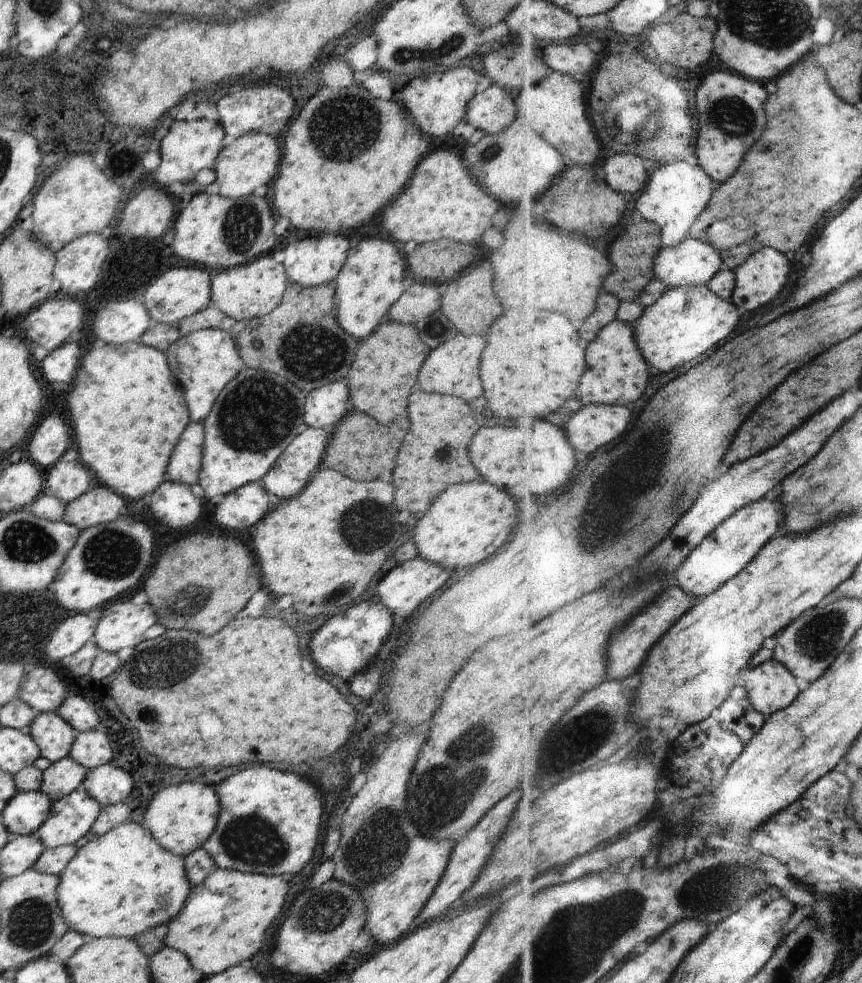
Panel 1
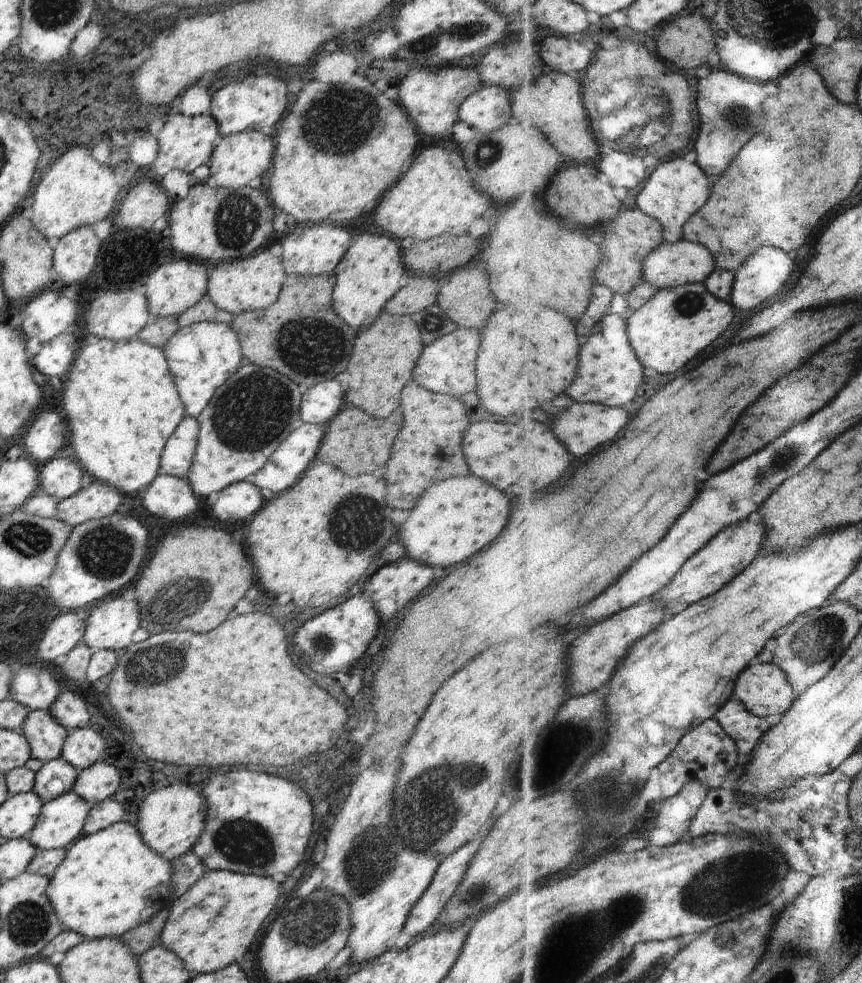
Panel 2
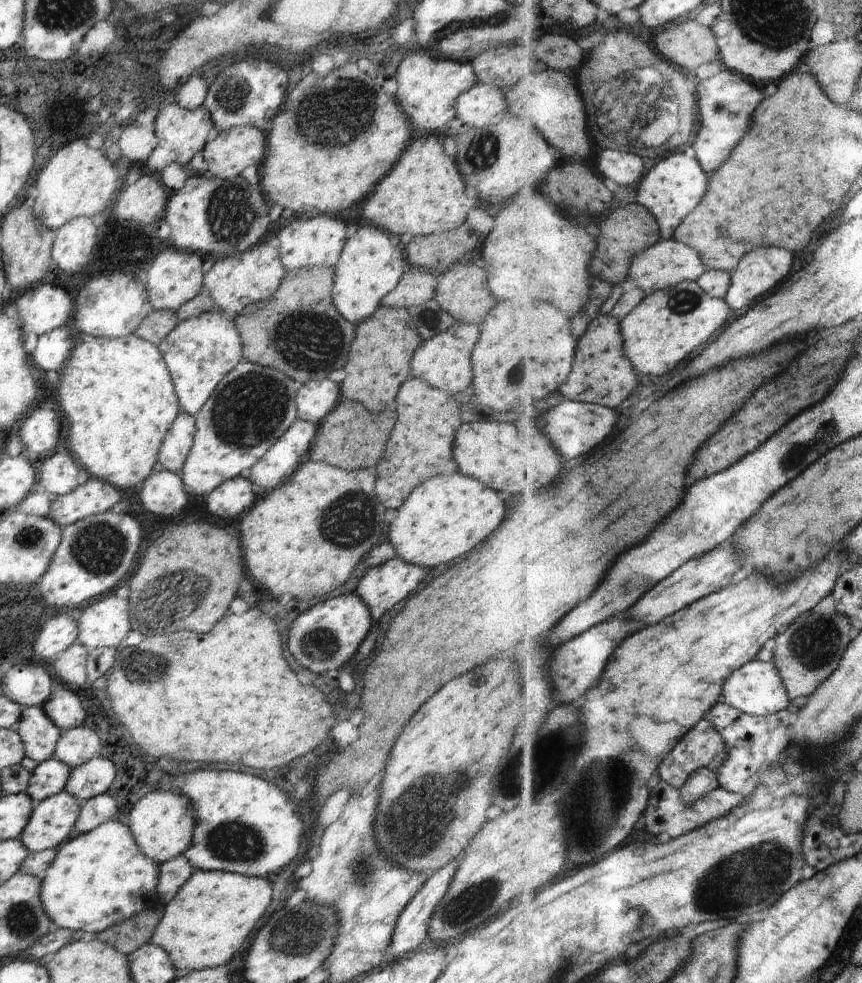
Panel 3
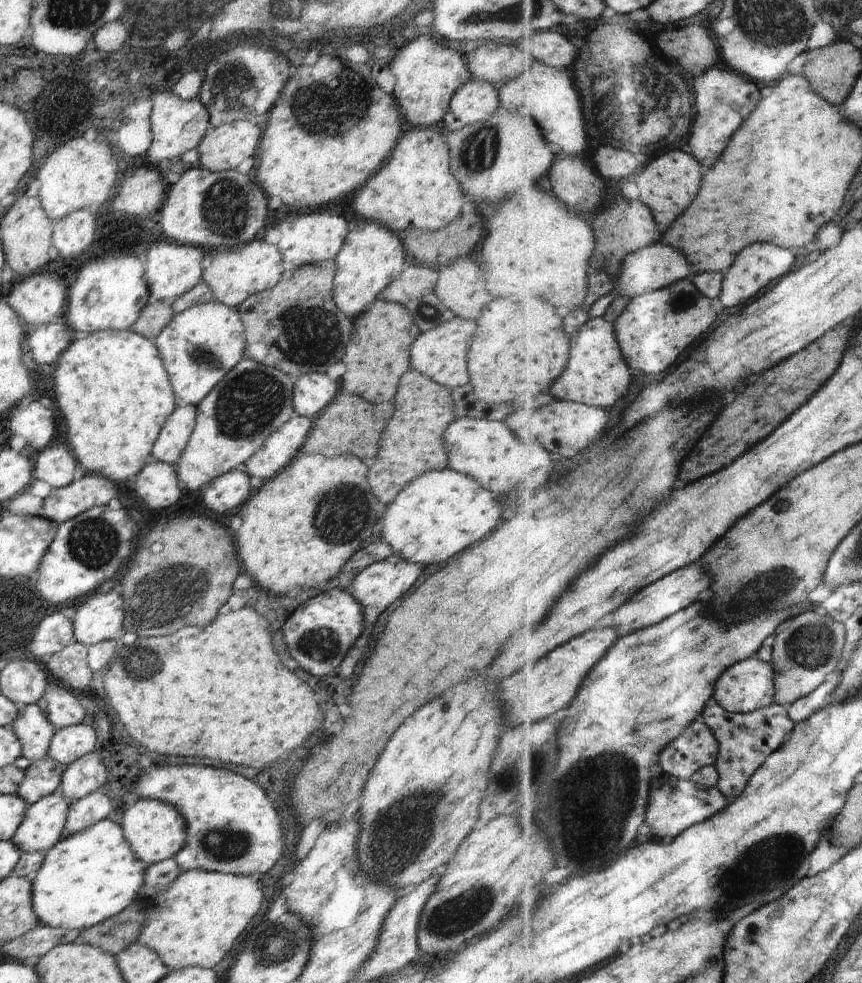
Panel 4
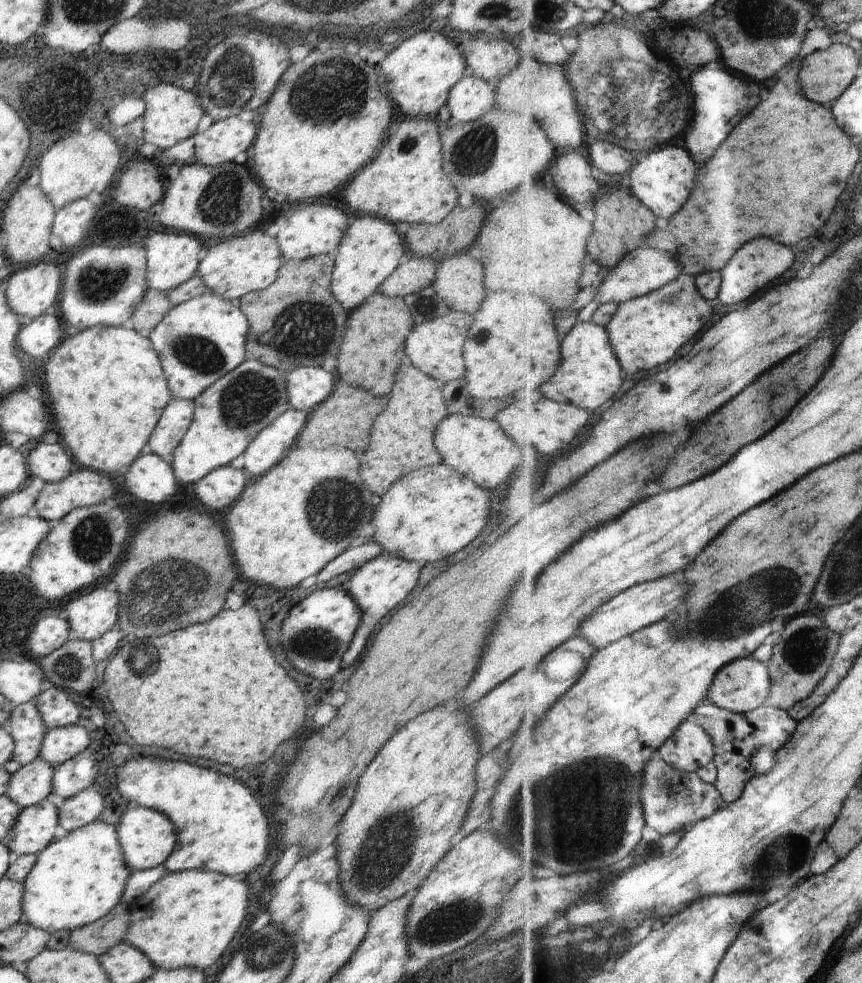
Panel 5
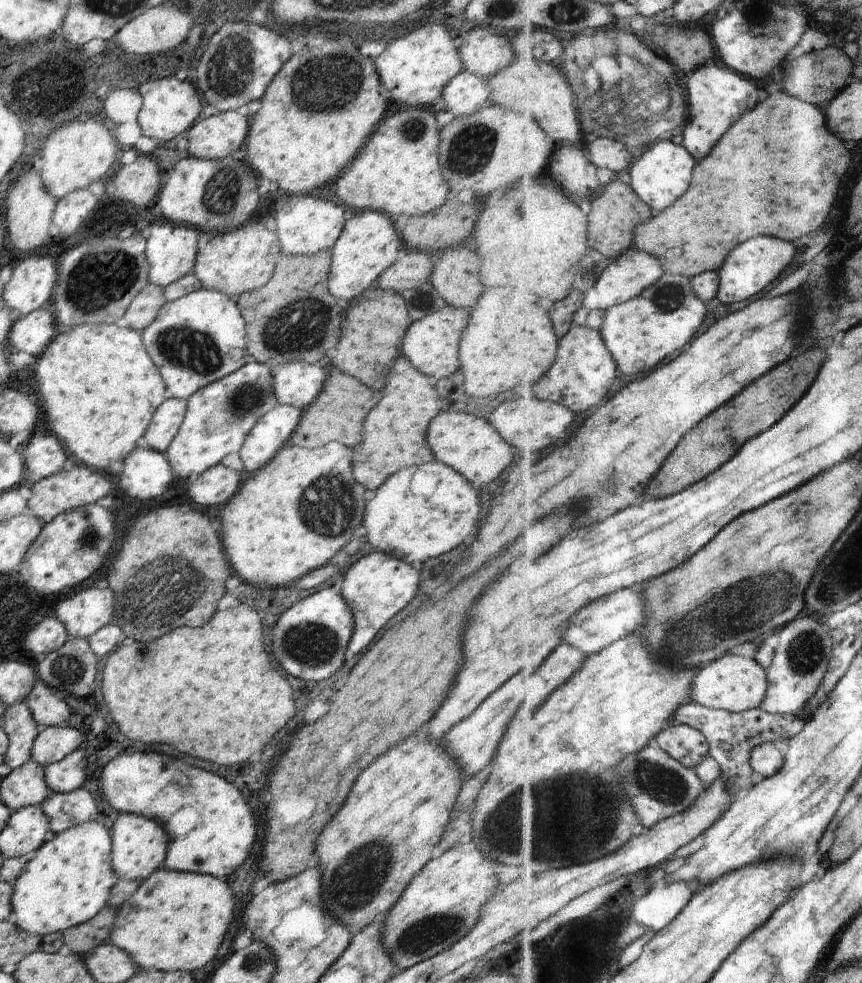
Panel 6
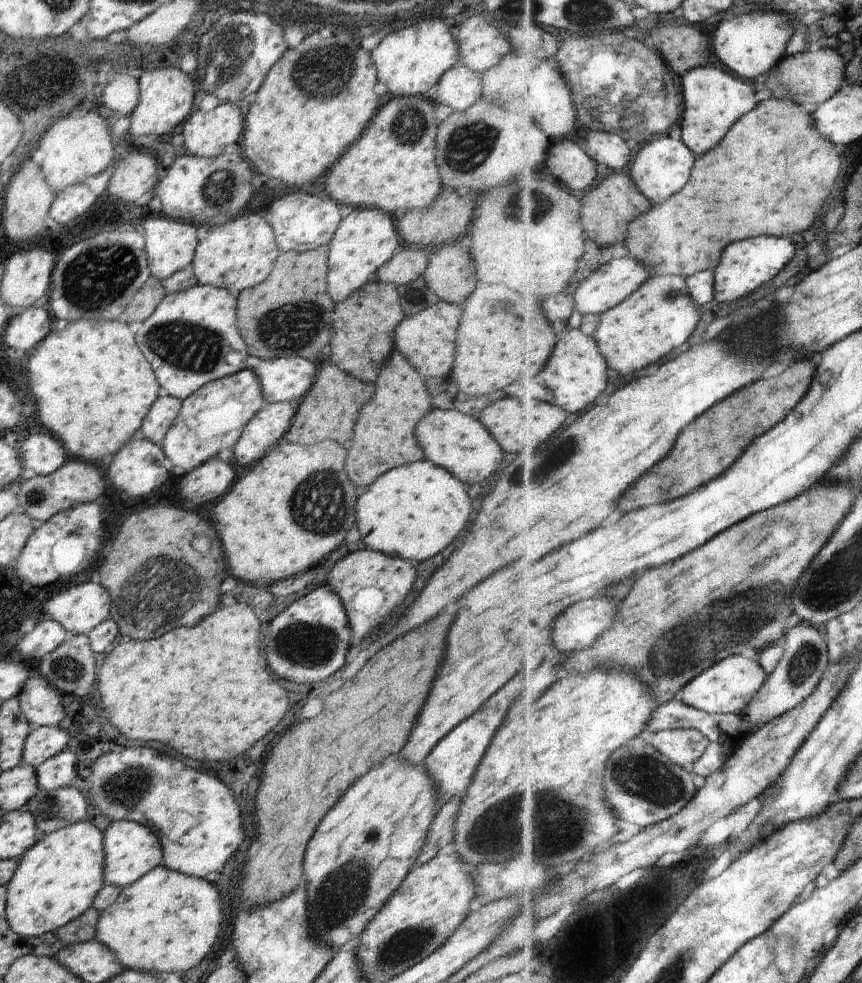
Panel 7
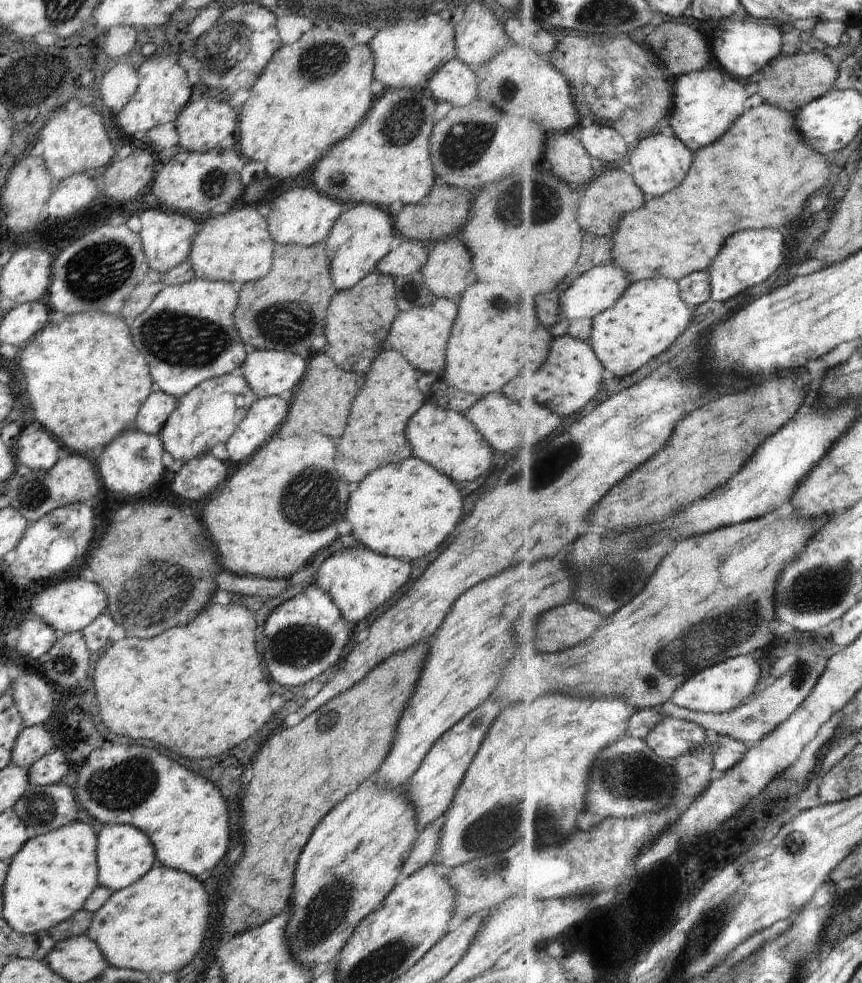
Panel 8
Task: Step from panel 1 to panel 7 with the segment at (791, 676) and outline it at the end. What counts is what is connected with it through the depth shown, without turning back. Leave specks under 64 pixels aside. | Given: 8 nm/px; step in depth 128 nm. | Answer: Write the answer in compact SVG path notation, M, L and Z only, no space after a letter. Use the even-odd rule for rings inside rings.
M747 656L726 658L712 669L696 677L680 694L680 699L688 705L710 713L733 713L744 715L755 700L760 690L768 683L769 675L764 666Z

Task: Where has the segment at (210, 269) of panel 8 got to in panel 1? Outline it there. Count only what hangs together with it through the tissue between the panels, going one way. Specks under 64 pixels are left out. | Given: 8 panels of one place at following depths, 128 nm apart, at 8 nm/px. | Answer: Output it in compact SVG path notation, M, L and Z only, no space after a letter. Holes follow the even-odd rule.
M271 254L258 256L250 263L236 266L236 268L218 271L211 277L210 298L212 304L235 321L248 321L252 318L260 318L270 314L278 304L282 302L282 297L290 283L283 264L280 264L272 258Z

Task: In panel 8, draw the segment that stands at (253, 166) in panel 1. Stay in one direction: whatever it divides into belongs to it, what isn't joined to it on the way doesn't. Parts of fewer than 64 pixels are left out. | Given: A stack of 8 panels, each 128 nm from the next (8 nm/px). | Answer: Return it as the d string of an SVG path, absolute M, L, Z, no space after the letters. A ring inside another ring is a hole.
M204 94L197 102L184 106L175 122L180 147L185 148L186 151L206 153L219 147L220 143L229 136L234 136L236 124L239 122L239 112L228 102L212 100Z

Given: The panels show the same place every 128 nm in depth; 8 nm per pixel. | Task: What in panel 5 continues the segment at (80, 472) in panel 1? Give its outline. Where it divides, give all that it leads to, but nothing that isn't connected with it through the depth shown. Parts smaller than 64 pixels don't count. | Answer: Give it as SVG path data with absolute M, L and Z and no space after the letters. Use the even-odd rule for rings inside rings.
M37 441L36 447L26 454L29 474L33 478L38 476L46 483L60 482L72 472L74 459L62 443Z

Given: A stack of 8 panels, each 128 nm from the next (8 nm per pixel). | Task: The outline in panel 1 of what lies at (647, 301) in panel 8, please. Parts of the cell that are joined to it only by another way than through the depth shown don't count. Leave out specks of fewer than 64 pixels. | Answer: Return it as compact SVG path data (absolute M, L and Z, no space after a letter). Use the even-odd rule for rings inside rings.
M709 285L672 287L654 306L647 307L646 314L634 325L636 340L652 368L672 370L730 338L740 326L742 312L736 303L722 298Z

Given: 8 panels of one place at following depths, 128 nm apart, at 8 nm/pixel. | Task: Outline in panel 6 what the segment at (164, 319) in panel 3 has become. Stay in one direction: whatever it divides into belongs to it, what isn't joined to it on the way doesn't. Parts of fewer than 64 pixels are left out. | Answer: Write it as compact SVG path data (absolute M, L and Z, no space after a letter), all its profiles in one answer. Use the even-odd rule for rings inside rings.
M148 283L132 300L126 313L115 324L131 330L144 331L158 317L159 311L167 304L163 288Z

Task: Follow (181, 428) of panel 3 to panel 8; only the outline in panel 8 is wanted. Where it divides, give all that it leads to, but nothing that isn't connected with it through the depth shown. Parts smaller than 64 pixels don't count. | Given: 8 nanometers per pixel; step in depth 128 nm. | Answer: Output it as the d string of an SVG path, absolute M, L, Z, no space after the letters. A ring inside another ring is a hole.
M162 391L152 392L136 414L134 427L146 434L158 435L164 422L176 408L178 399Z

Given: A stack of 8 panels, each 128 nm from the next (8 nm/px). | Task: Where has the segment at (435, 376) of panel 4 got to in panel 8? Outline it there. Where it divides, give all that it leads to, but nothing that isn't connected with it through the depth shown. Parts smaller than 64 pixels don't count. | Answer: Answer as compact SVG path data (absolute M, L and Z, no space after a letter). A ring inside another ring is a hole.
M436 297L434 302L416 306L412 310L399 311L392 320L386 347L402 353L408 364L419 373L441 374L446 366L446 344L457 312L456 299L443 297Z

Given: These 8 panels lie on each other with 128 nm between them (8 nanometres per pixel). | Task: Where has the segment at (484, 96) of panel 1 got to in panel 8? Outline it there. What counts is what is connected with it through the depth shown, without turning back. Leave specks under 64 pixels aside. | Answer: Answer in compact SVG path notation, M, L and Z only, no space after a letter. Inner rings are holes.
M456 58L432 76L426 90L437 103L466 107L478 98L478 84L474 69Z

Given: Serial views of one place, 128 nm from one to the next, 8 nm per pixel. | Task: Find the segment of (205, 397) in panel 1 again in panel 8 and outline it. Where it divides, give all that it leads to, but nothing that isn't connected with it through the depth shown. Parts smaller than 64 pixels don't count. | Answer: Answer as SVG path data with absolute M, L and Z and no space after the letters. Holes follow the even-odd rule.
M195 277L194 279L190 280L190 282L184 282L184 284L165 286L155 296L150 306L148 306L148 310L144 310L144 312L136 316L136 318L127 321L132 342L134 342L134 346L136 346L138 352L144 356L144 360L146 361L146 364L148 364L150 376L152 377L152 380L158 384L160 391L170 394L178 399L180 396L188 394L192 388L196 388L196 386L201 384L201 382L210 380L211 378L218 378L219 376L224 376L228 373L237 372L241 368L246 358L247 347L242 342L239 332L235 327L234 312L238 306L238 296L239 293L237 287L233 284L230 284L230 282L202 280Z

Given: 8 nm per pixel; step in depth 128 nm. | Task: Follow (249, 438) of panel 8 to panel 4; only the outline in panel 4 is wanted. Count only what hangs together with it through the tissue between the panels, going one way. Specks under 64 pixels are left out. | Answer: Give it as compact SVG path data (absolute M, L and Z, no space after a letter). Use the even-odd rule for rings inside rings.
M294 415L266 438L262 448L256 450L256 454L252 454L248 462L244 462L242 470L256 484L274 478L300 453L310 428L312 428L311 419Z

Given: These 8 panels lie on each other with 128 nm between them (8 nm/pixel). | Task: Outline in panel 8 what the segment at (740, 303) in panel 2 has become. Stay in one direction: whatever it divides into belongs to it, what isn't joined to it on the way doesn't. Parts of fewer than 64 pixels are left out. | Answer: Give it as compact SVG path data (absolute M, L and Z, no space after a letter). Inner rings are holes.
M752 230L744 234L736 234L732 242L724 248L724 254L720 254L716 266L712 266L710 276L712 277L713 300L732 300L748 292L750 288L766 282L770 276L774 276L776 270L786 262L784 256L786 250L786 238L780 230Z

